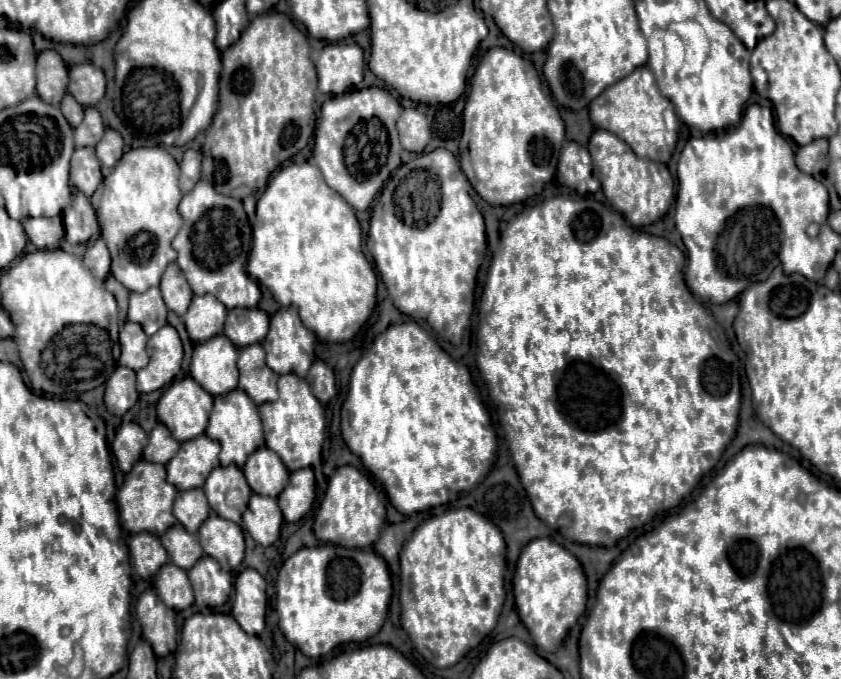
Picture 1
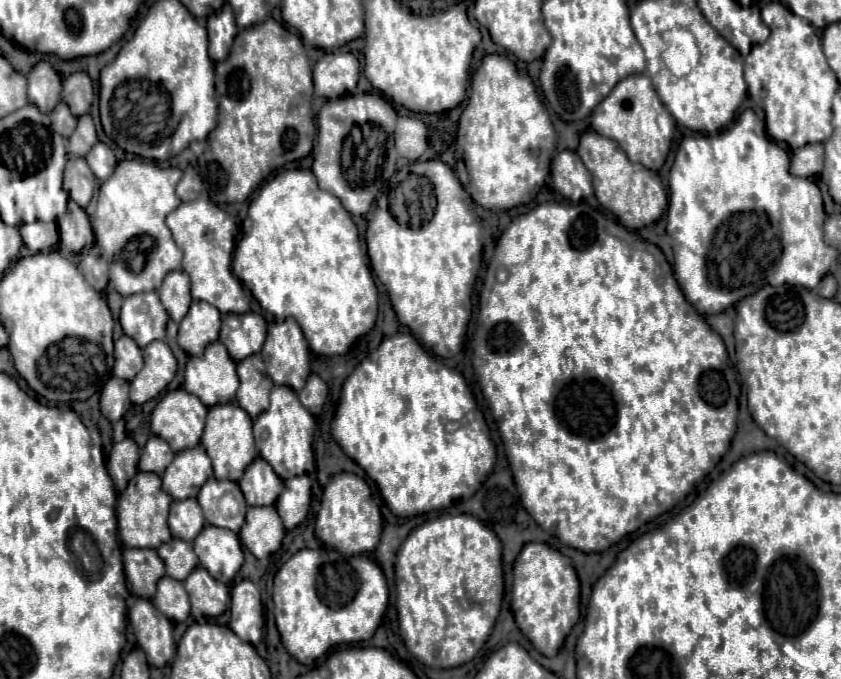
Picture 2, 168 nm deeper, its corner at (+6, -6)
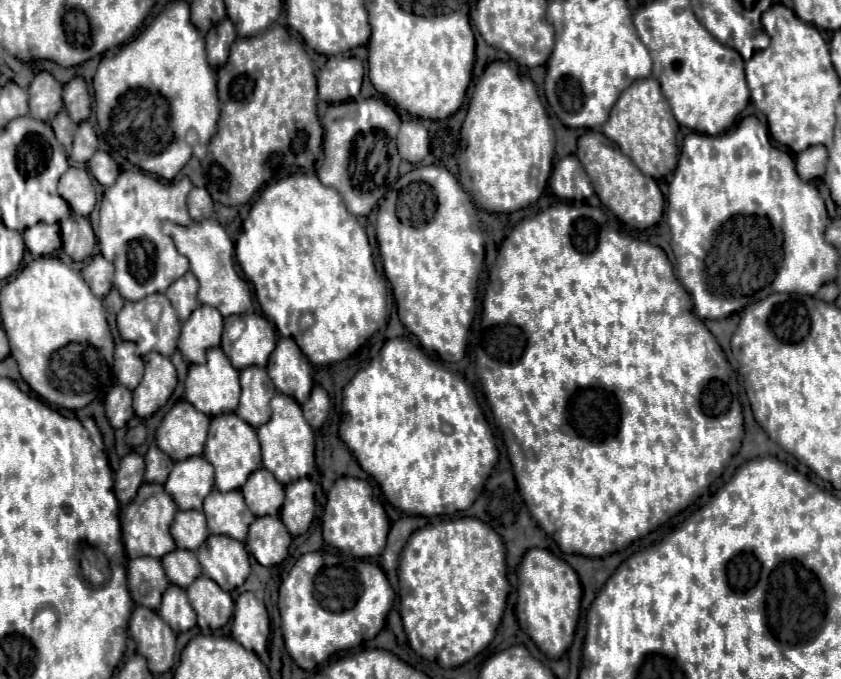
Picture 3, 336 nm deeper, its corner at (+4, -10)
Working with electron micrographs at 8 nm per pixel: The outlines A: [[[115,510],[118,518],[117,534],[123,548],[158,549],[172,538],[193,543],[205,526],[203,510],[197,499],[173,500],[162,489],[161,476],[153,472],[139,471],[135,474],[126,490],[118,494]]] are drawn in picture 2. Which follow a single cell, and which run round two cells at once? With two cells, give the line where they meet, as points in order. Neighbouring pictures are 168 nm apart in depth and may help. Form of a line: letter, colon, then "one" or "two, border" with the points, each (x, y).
A: two, border (173, 500), (168, 508), (167, 516), (167, 526), (173, 537)

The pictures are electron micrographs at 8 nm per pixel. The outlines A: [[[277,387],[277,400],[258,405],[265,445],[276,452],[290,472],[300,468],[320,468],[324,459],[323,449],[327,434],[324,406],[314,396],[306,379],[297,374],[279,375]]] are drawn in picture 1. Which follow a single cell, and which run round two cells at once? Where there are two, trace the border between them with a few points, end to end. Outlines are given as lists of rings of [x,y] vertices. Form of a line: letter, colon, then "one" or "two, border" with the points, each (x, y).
A: one

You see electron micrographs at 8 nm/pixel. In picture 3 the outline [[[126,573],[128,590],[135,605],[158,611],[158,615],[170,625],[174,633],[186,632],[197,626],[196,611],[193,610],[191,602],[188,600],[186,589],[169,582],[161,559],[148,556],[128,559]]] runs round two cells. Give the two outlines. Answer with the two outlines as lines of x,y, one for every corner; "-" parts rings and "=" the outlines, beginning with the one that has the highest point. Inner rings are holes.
148,556
128,559
126,573
128,590
135,605
157,611
161,606
161,599
165,590
170,586
168,575
165,574
161,559
=
171,584
165,590
158,615
170,625
174,633
182,633
196,625
196,611
188,600
185,588

